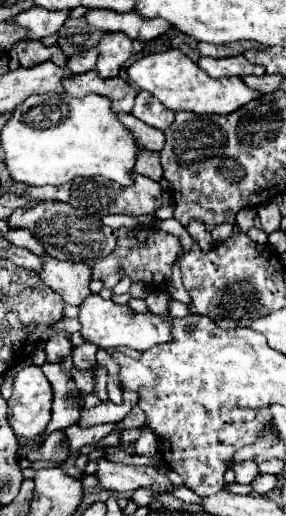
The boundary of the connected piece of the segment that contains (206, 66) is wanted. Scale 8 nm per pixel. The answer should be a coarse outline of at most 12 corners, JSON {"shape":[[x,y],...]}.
{"shape":[[244,55],[210,59],[200,57],[198,67],[210,77],[264,75],[262,65]]}

